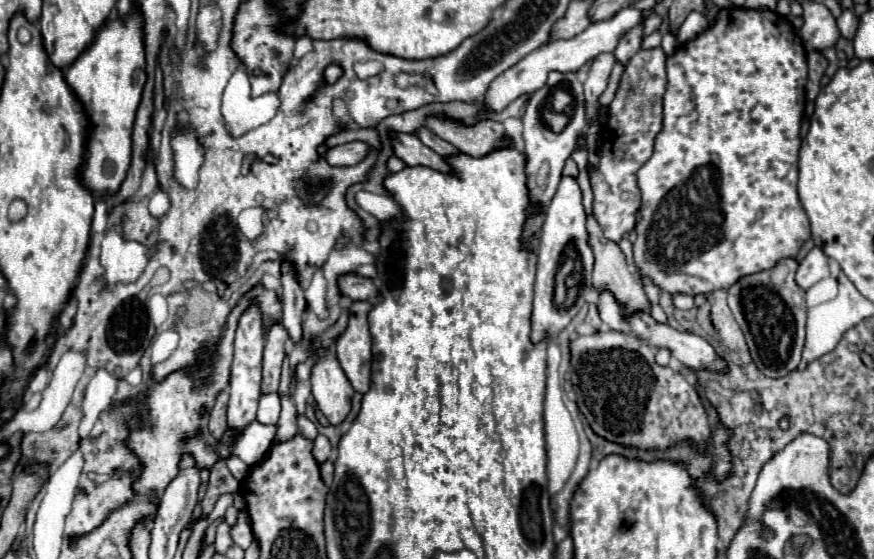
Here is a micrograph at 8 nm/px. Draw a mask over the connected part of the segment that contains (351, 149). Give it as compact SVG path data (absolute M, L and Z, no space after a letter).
M347 142L341 146L329 148L325 154L325 160L331 166L353 166L367 154L367 150L369 146L365 142Z

